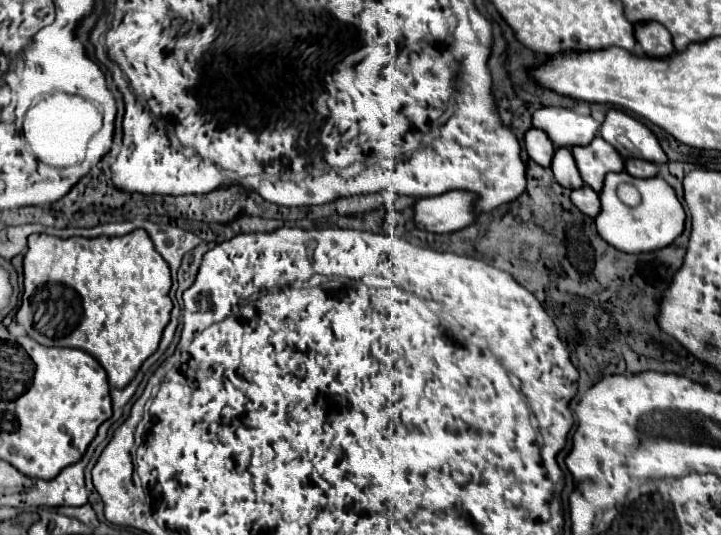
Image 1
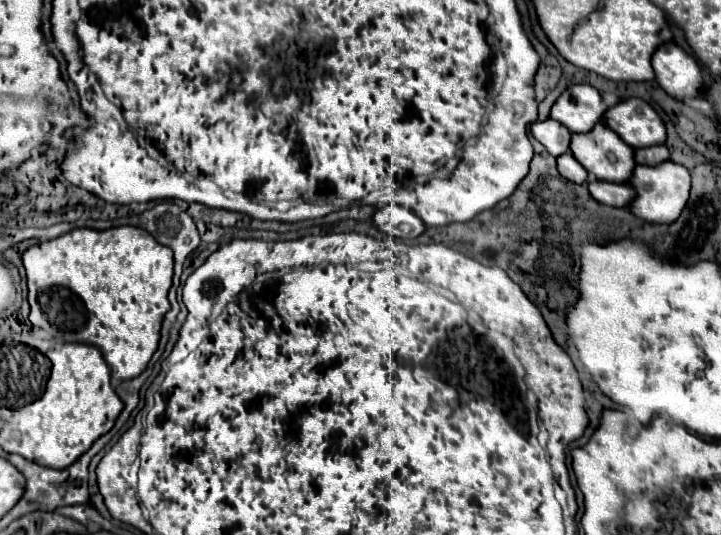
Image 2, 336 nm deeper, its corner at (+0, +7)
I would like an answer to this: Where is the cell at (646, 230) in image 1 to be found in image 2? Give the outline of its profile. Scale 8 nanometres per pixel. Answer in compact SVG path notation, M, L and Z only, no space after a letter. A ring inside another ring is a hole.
M666 160L666 164L658 164L658 168L646 168L646 166L636 166L634 176L632 176L632 186L636 188L638 196L630 204L630 210L638 214L638 218L654 224L670 224L674 222L682 208L686 206L688 194L690 194L690 174L684 166Z

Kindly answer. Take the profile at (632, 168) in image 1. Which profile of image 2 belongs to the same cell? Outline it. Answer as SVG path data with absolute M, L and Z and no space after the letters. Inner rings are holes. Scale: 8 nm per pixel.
M664 144L650 146L650 148L640 148L636 150L636 164L646 164L646 166L656 166L662 164L670 158L670 152Z

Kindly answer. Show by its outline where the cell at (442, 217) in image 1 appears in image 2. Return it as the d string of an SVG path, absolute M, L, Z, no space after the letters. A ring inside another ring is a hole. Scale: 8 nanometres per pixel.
M388 204L374 214L374 224L378 230L384 234L398 238L398 240L414 240L418 238L426 226L414 216L414 212L398 206L398 204Z

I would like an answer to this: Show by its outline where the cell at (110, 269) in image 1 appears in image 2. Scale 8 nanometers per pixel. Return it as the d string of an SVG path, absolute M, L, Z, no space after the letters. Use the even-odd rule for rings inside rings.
M120 226L120 228L110 228L110 230L90 230L90 228L76 228L64 236L58 236L54 240L46 240L40 244L30 246L24 256L24 268L26 268L26 276L28 276L28 302L30 302L30 322L42 330L46 330L54 340L58 342L86 342L92 346L98 346L110 366L110 372L114 378L118 380L132 380L136 378L140 372L146 370L152 354L158 348L160 342L160 326L162 326L162 318L164 314L170 310L170 302L168 302L168 290L172 286L172 270L174 270L174 258L170 248L158 244L144 228L134 228L134 226Z

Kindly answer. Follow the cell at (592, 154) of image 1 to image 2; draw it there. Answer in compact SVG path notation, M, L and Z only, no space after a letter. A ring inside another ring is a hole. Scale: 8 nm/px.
M598 122L590 132L584 134L572 134L572 144L570 150L574 158L598 180L606 182L628 182L632 178L632 172L636 168L634 162L634 148L630 148L616 132L610 132L604 122Z

